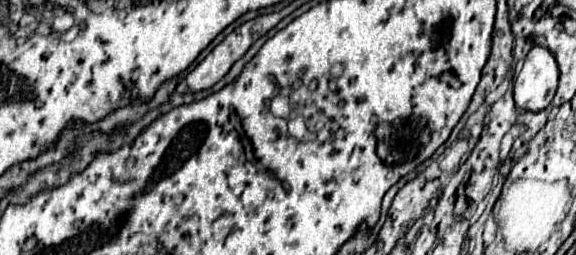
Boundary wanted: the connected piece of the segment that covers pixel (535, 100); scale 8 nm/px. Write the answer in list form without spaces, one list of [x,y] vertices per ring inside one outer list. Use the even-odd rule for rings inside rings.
[[[533,47],[515,79],[515,107],[519,111],[543,111],[559,83],[559,67],[549,49]]]

